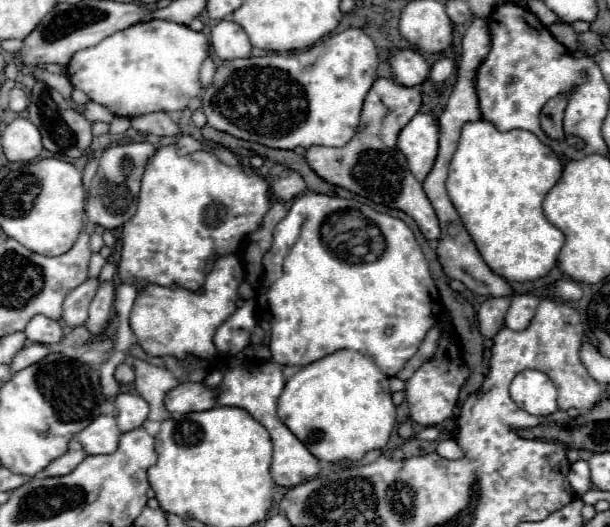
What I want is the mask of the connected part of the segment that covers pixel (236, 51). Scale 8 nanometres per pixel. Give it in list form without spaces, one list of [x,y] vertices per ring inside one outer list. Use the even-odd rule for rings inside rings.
[[[221,20],[211,32],[211,48],[221,60],[245,58],[251,54],[251,42],[245,30],[233,20]]]

